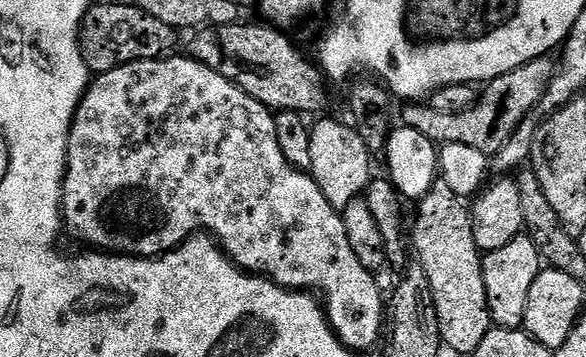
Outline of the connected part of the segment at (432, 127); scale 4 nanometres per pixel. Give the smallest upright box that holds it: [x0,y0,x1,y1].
[401,55,555,157]

